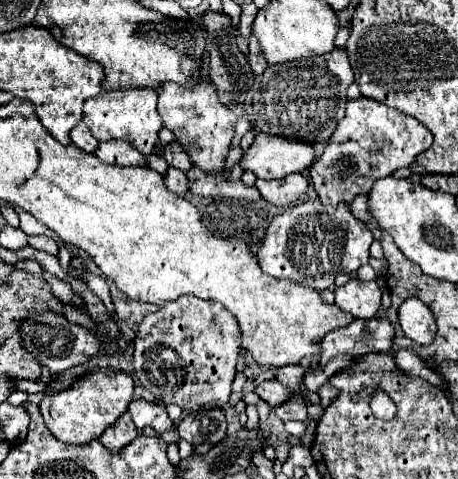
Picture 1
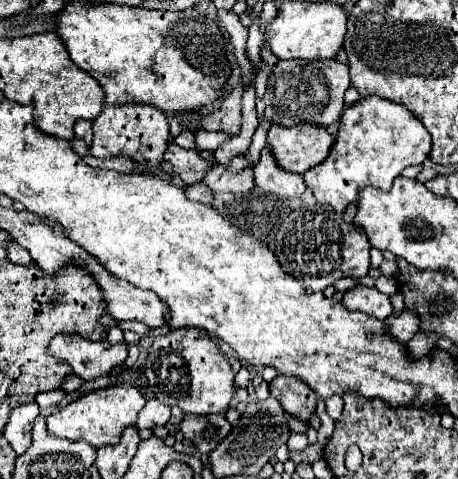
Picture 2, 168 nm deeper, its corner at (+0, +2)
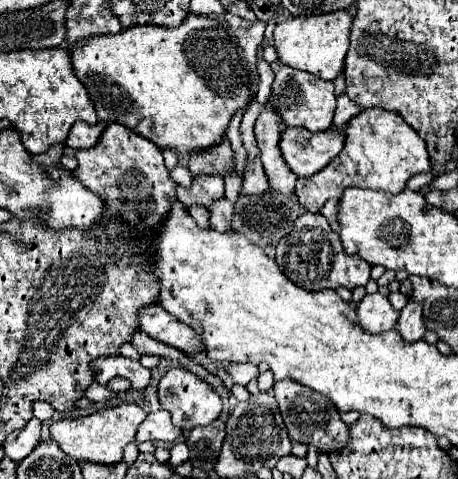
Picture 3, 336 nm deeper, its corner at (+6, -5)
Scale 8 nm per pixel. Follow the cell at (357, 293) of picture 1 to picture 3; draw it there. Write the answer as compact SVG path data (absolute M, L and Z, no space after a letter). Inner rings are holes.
M375 292L375 294L367 294L359 306L357 306L357 314L361 320L361 326L369 332L385 332L395 328L397 320L399 320L399 310L395 310L389 302L387 296Z

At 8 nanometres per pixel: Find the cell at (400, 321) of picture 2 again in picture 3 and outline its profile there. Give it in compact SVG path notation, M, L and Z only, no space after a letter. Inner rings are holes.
M411 300L399 316L397 322L397 332L407 340L407 342L415 342L419 338L423 338L425 334L425 322L423 322L423 308L419 302Z

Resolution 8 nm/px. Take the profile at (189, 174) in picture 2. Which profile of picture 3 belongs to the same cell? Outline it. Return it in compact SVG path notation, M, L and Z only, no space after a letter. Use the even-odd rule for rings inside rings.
M199 176L193 180L191 188L177 186L177 198L183 202L187 208L193 204L209 208L213 200L223 198L223 178L221 176Z

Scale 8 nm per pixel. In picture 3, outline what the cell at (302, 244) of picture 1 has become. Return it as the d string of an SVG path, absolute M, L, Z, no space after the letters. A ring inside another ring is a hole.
M305 212L303 216L299 216L295 220L293 232L281 238L281 242L277 244L275 260L279 268L283 270L283 274L293 284L305 290L327 290L327 288L337 288L337 286L345 286L353 290L357 286L365 286L371 272L371 266L365 264L365 260L361 260L359 256L347 256L343 252L339 234L331 230L325 216L311 214L311 212Z

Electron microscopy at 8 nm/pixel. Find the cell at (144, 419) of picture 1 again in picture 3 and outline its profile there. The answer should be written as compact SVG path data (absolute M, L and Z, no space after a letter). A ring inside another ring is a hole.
M159 410L145 418L141 428L137 430L137 442L175 442L181 436L181 430L173 426L169 412Z

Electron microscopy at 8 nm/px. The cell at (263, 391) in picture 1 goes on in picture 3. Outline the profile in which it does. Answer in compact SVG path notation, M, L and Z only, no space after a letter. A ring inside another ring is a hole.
M289 378L275 382L273 392L279 402L279 410L285 420L285 426L289 430L291 442L311 444L317 448L317 452L323 452L323 454L339 452L349 442L349 426L341 420L337 406L327 396L317 394L315 390L303 386L295 380L289 380Z

